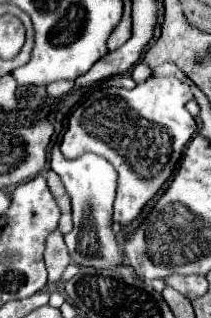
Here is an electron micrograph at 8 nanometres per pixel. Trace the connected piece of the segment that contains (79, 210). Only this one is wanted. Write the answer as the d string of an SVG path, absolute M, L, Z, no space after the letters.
M59 147L51 149L51 169L61 177L73 203L73 229L65 235L69 255L79 265L113 267L123 265L123 255L111 231L113 199L117 187L117 171L99 155L81 155L79 159L65 159Z

